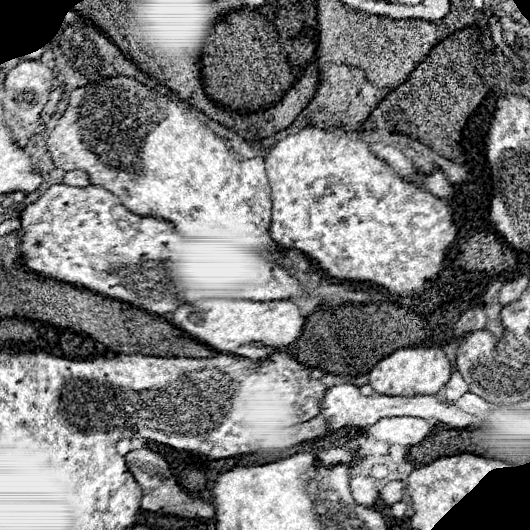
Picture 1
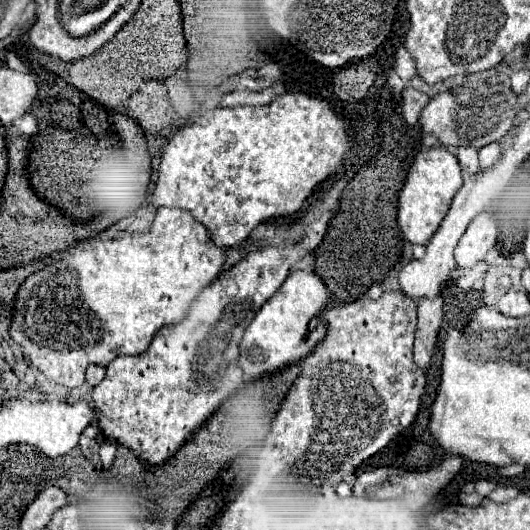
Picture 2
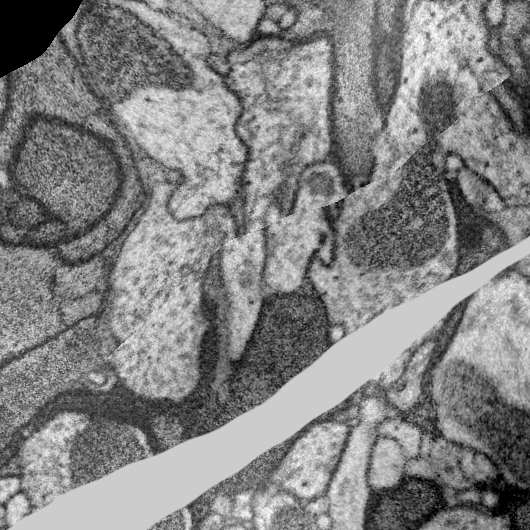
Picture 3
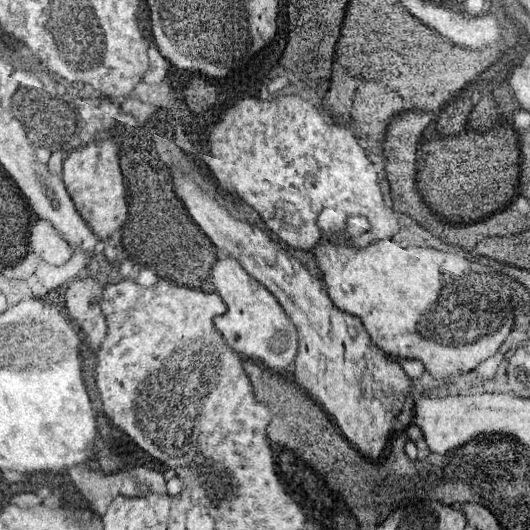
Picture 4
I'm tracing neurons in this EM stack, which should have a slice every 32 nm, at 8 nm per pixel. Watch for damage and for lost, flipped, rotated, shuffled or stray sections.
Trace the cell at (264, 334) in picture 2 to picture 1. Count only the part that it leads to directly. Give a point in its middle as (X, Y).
(231, 326)

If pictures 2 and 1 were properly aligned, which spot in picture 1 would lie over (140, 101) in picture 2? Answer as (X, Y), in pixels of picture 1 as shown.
(337, 75)

